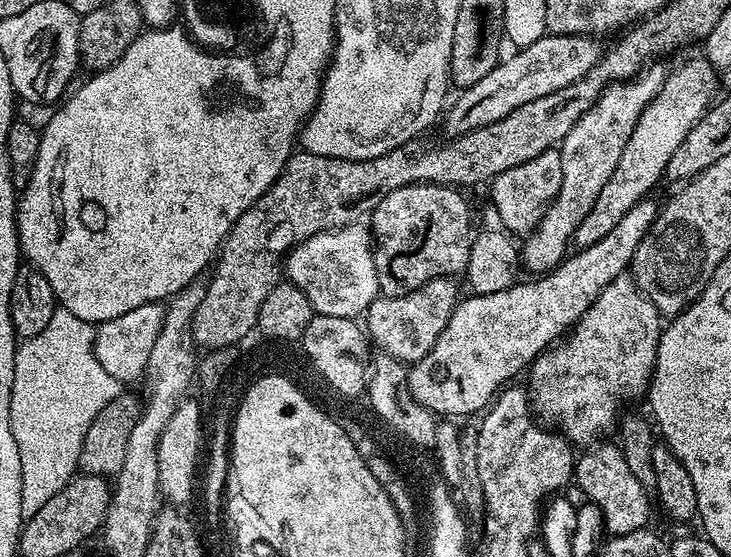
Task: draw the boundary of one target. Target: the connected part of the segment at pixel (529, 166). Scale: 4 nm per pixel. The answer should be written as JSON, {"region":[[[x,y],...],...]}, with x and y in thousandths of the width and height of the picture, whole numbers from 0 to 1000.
{"region":[[[748,266],[736,284],[725,284],[725,291],[714,291],[672,325],[673,359],[679,364],[679,381],[696,418],[717,427],[733,408],[743,388],[746,373],[755,364],[763,348],[772,318],[772,282],[761,266]]]}

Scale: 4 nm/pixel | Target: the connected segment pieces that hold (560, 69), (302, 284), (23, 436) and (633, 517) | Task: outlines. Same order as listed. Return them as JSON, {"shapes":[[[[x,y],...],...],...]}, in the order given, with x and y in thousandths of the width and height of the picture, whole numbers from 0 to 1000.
{"shapes":[[[[756,61],[744,63],[722,86],[715,88],[711,101],[700,101],[695,110],[680,113],[665,140],[643,158],[633,160],[624,187],[614,192],[610,205],[613,223],[620,242],[635,242],[654,230],[673,224],[685,217],[698,203],[721,183],[755,169],[772,154],[791,147],[800,133],[817,115],[824,99],[824,84],[814,63],[810,61]]],[[[483,399],[471,408],[430,420],[405,440],[391,461],[391,496],[424,535],[427,558],[453,567],[483,571],[502,562],[521,530],[517,469],[506,451],[506,409],[502,400]]],[[[78,551],[74,571],[63,583],[63,592],[57,600],[47,600],[47,607],[31,612],[23,623],[22,648],[19,650],[19,693],[16,695],[16,713],[14,715],[14,772],[19,779],[19,794],[25,794],[25,815],[30,822],[30,894],[36,901],[59,901],[73,894],[86,874],[90,874],[94,862],[105,853],[109,831],[109,810],[115,799],[115,788],[120,777],[122,765],[129,758],[129,750],[161,709],[161,686],[145,664],[140,664],[140,650],[134,650],[129,623],[129,589],[120,576],[107,571],[107,564],[96,564],[96,557]]],[[[811,803],[808,808],[804,808],[811,808],[811,811],[804,811],[799,820],[793,819],[787,828],[787,853],[791,856],[791,862],[793,855],[793,876],[800,883],[802,889],[799,890],[825,916],[844,919],[844,926],[837,934],[844,957],[867,955],[873,948],[882,946],[888,939],[885,935],[886,890],[881,885],[882,864],[874,862],[867,855],[860,833],[860,820],[852,810],[848,813],[843,804],[814,804]]]]}

